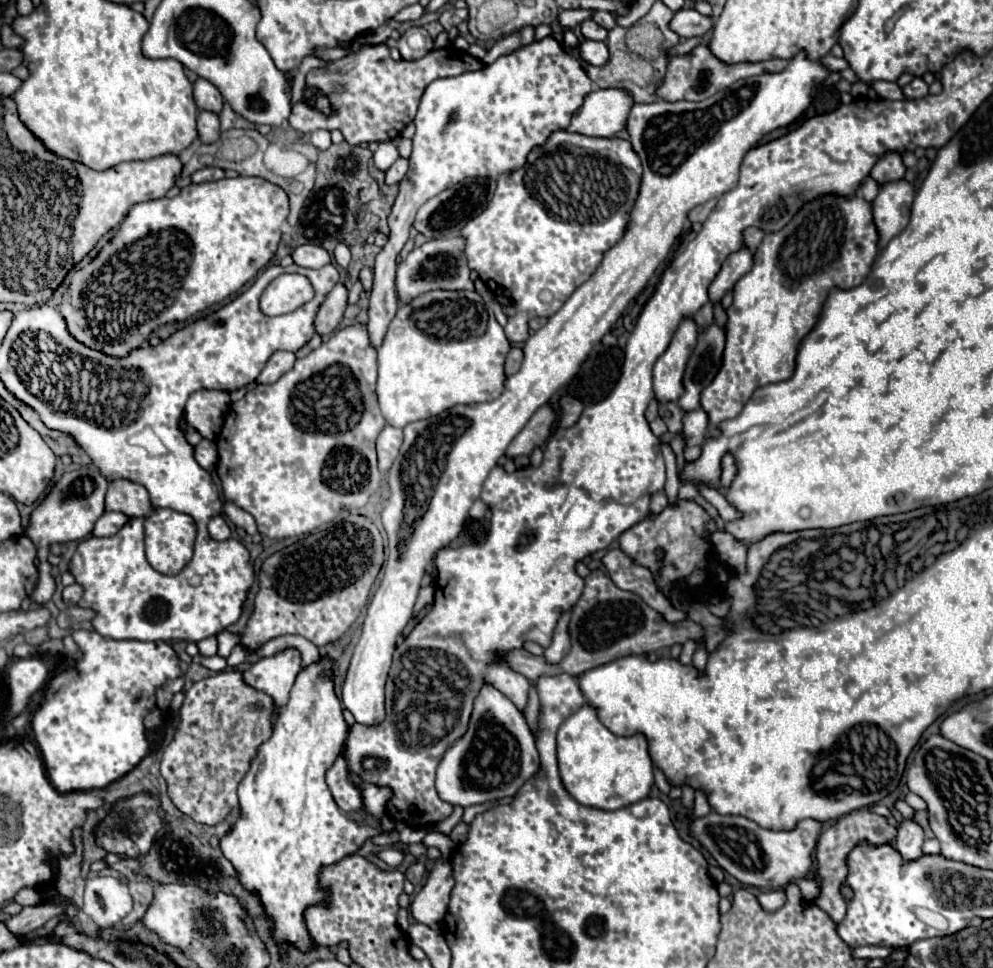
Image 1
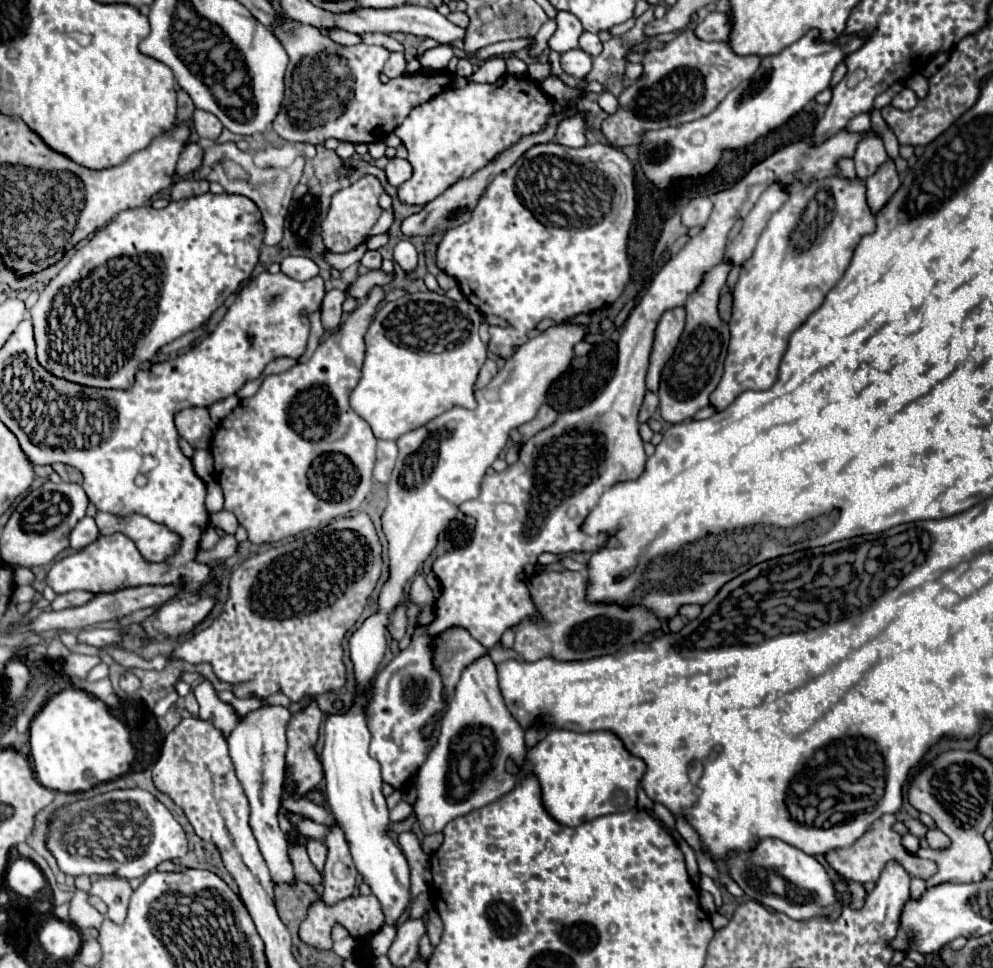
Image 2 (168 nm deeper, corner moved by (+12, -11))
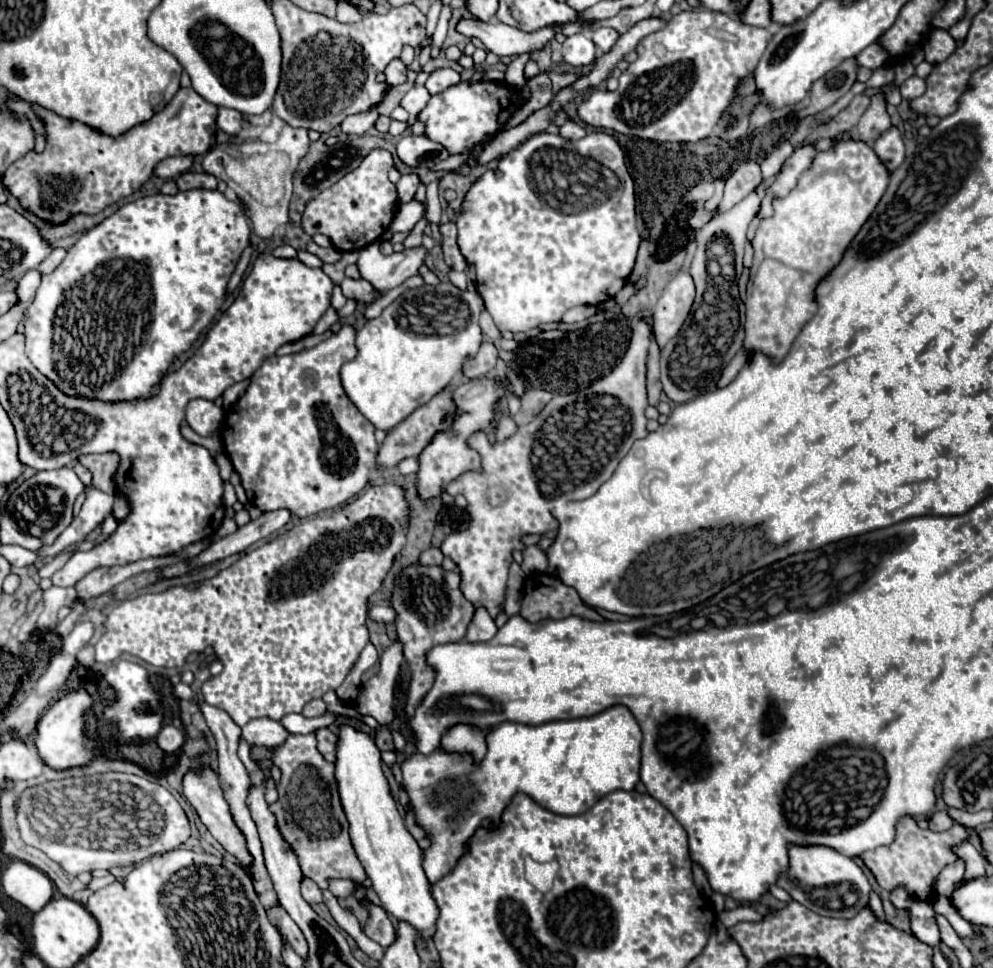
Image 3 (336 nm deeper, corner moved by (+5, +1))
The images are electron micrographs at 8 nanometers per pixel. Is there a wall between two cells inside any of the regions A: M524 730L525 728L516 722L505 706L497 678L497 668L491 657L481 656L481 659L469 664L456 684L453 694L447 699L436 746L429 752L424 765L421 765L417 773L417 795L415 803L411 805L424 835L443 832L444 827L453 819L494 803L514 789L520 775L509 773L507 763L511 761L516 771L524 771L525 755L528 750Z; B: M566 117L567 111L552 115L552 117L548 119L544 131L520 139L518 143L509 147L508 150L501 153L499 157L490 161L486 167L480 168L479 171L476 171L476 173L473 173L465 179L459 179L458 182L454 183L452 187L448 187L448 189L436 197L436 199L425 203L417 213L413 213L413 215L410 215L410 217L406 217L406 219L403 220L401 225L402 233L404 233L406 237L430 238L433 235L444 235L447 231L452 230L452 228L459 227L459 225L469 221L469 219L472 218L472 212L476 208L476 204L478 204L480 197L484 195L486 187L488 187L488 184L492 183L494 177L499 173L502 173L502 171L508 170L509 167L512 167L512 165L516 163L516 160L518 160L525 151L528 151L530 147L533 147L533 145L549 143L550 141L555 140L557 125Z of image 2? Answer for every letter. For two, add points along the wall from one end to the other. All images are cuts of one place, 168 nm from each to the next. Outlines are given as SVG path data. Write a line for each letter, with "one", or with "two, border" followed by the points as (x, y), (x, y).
A: one
B: one

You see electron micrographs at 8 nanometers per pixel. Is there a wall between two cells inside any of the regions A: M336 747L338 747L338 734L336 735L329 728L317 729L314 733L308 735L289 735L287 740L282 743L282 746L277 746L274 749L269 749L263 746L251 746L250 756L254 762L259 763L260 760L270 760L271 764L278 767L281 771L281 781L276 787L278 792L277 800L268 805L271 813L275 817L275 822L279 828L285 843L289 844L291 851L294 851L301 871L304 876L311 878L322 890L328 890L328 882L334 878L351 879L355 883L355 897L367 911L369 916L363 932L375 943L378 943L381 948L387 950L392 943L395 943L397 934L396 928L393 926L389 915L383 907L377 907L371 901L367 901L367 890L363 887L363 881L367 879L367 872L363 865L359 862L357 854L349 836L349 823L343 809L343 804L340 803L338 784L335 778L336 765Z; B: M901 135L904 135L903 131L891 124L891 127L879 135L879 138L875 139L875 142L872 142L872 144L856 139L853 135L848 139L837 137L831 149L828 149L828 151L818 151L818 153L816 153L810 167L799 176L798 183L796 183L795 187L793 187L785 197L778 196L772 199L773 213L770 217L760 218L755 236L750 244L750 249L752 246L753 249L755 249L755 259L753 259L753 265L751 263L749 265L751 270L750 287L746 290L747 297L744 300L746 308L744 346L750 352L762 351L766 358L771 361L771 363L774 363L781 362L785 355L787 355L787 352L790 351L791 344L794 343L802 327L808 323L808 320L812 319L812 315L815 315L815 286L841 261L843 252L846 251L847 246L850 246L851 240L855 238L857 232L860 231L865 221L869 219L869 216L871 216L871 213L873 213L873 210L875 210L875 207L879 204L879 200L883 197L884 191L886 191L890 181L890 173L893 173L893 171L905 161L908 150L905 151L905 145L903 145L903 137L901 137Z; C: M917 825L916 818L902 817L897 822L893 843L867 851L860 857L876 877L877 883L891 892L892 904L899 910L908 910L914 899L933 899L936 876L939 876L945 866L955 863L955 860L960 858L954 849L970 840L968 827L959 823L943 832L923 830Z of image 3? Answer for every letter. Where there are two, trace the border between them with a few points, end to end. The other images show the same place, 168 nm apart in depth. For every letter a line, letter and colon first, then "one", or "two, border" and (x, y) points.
A: two, border (315, 732), (318, 751), (324, 758), (333, 762)
B: two, border (872, 144), (874, 153), (890, 172)
C: two, border (890, 891), (900, 886), (913, 900)

